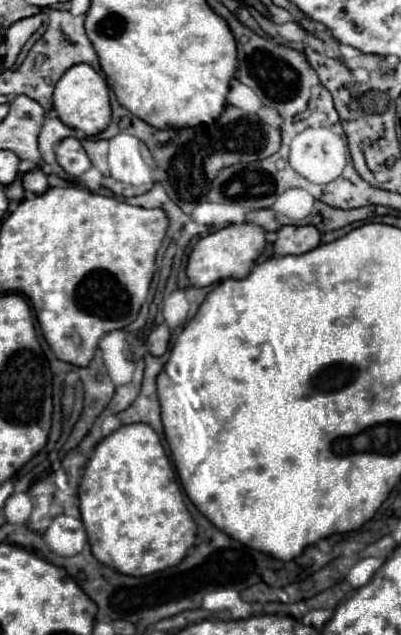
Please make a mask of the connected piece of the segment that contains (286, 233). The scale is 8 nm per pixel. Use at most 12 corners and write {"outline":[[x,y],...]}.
{"outline":[[286,225],[276,255],[302,255],[320,245],[314,225]]}

